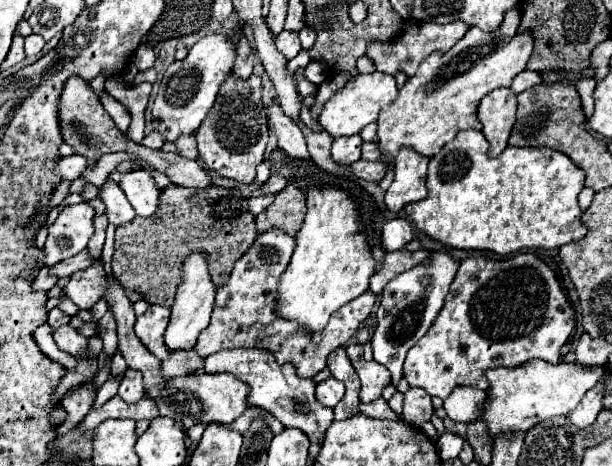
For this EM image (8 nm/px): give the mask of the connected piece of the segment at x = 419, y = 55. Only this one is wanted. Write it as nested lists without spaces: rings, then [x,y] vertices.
[[[455,20],[451,24],[435,24],[435,22],[417,22],[417,24],[409,24],[401,36],[393,38],[391,42],[371,42],[367,46],[367,56],[371,58],[375,70],[385,72],[385,74],[397,74],[397,72],[405,72],[407,76],[413,76],[419,68],[419,64],[435,50],[439,52],[447,52],[455,42],[459,42],[465,32],[469,30],[467,24]]]

